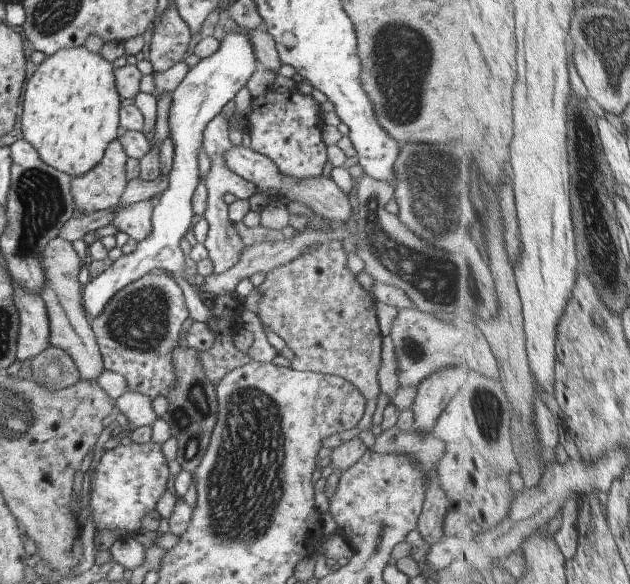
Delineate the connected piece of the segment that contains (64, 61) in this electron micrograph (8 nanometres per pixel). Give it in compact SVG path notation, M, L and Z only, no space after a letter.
M83 44L58 50L36 66L24 86L20 130L22 139L36 150L46 165L65 172L70 178L85 174L102 159L107 144L117 139L121 102L114 85L114 70L110 62L98 53L88 52Z

